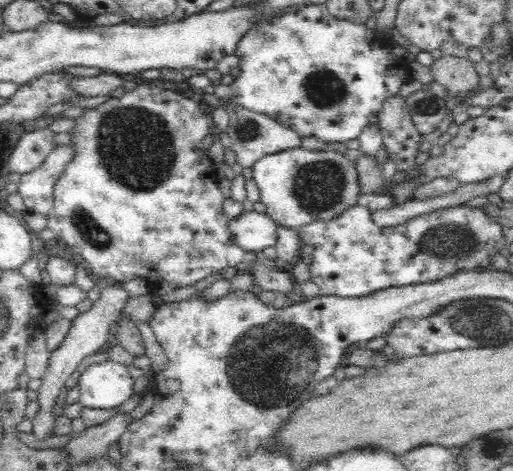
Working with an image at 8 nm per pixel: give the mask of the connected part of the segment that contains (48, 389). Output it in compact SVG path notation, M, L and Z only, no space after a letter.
M120 280L116 282L115 285L105 284L101 286L101 295L99 295L99 299L93 303L93 307L91 307L89 311L85 311L85 313L80 313L74 320L75 324L73 324L71 328L71 333L69 333L65 345L55 351L55 353L51 353L48 368L42 377L42 386L38 389L38 400L41 404L41 411L39 411L39 415L32 420L33 434L39 440L43 440L45 433L51 431L51 426L53 426L55 419L51 408L61 389L63 389L65 380L75 371L75 368L83 359L94 353L107 350L109 335L112 335L111 327L120 319L121 312L124 311L127 301L133 299L131 295L129 295L129 291L123 287L125 282L127 282L127 280Z

